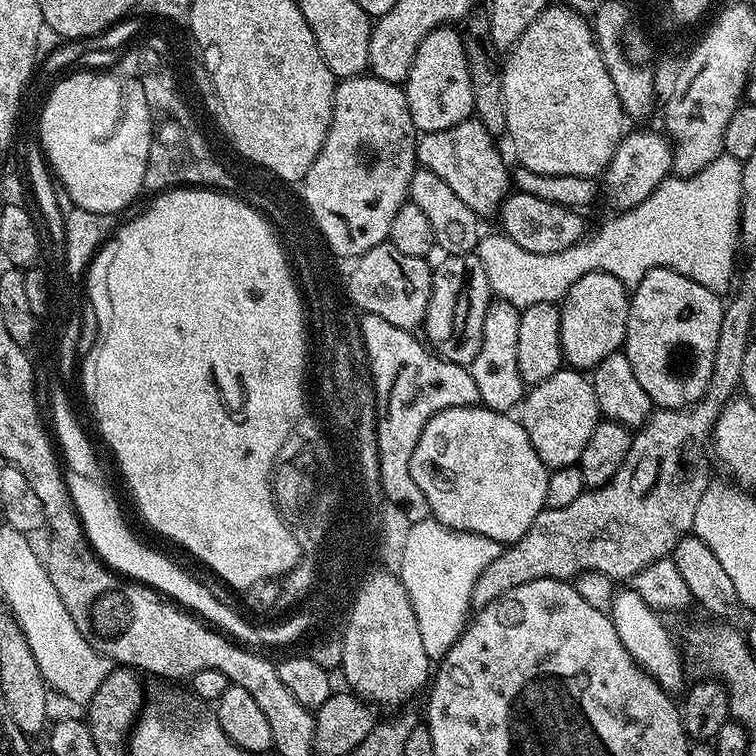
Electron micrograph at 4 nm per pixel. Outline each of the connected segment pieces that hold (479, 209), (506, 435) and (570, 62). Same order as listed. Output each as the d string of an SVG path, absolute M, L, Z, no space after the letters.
M469 118L450 130L423 133L416 142L416 162L419 167L438 174L438 178L442 178L446 186L450 186L450 190L454 190L454 194L458 194L458 198L462 198L462 202L466 202L466 206L476 212L477 217L495 217L500 204L510 192L510 168L509 165L504 165L496 144L497 141L487 132L486 126L480 120Z
M483 406L447 408L434 414L434 418L426 422L410 458L410 478L414 478L418 490L426 494L428 511L435 519L458 532L494 538L501 546L520 540L545 508L549 471L542 458L538 458L534 446L530 446L530 438L519 419Z
M549 6L507 56L508 61L502 64L505 126L507 139L512 139L512 148L520 159L517 161L538 174L599 177L620 144L626 117L602 62L591 23L574 10Z

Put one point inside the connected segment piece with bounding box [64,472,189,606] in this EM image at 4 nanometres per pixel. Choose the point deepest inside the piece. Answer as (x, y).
(108, 534)

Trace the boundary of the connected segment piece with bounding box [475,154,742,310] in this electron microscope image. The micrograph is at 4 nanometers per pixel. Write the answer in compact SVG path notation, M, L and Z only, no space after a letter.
M721 154L693 176L669 175L638 206L613 215L616 217L606 221L593 236L585 235L574 246L566 246L566 250L534 254L510 242L508 236L484 234L475 255L486 270L493 297L521 310L538 302L563 301L570 286L587 272L614 274L626 286L634 286L646 278L650 269L669 268L698 282L698 286L706 286L706 290L724 294L734 280L732 263L740 244L741 198L741 161Z

